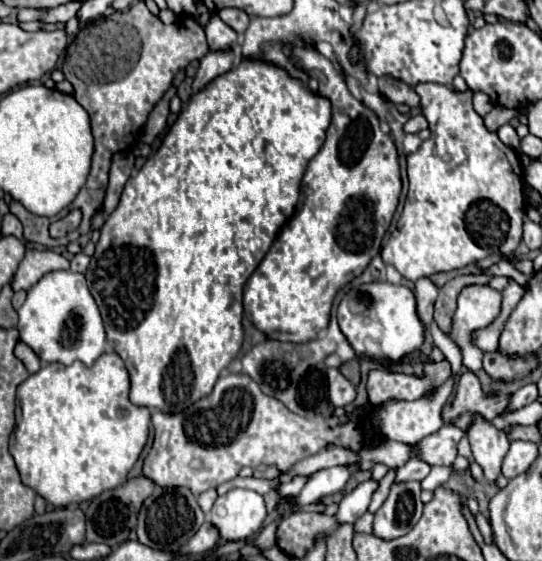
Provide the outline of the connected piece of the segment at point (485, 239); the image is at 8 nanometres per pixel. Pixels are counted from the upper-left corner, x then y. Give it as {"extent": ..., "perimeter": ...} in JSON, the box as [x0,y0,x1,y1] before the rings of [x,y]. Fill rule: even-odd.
{"extent":[382,83,526,281],"perimeter":[[[418,83],[414,91],[420,97],[420,109],[428,119],[432,131],[418,153],[408,155],[410,189],[408,199],[398,221],[398,231],[382,249],[384,263],[396,267],[402,277],[418,281],[436,273],[446,273],[472,265],[488,255],[510,259],[522,239],[526,202],[523,195],[522,169],[514,149],[506,147],[496,133],[492,133],[484,119],[472,107],[472,91],[456,91],[438,83]]]}

